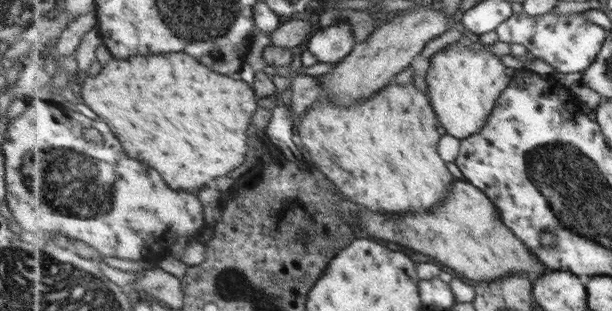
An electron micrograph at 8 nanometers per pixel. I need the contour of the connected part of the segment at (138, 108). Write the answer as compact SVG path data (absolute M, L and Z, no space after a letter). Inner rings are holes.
M164 53L132 59L112 59L106 63L98 77L87 76L81 87L85 105L112 127L116 137L124 143L132 159L144 159L144 163L156 167L166 183L176 189L202 189L212 179L222 177L246 161L248 155L248 129L252 125L259 106L256 104L255 86L244 81L220 75L188 53ZM138 115L176 115L176 117L138 117Z

